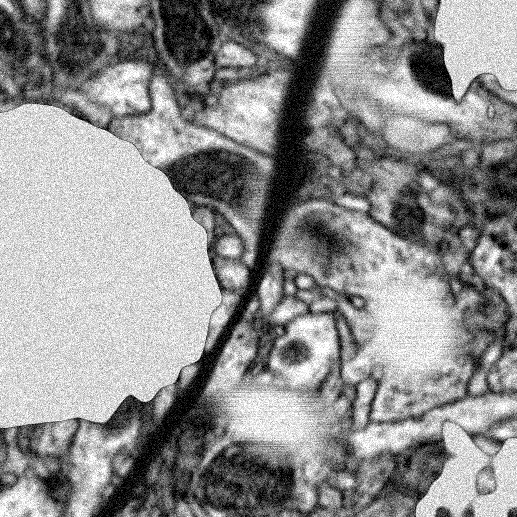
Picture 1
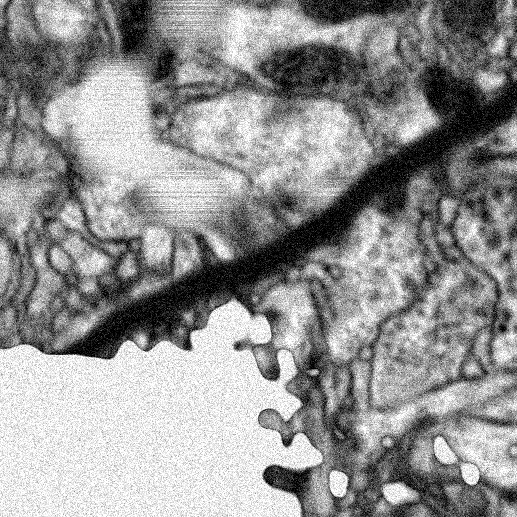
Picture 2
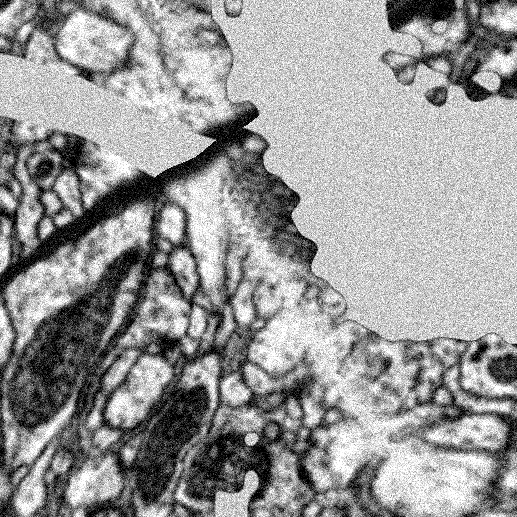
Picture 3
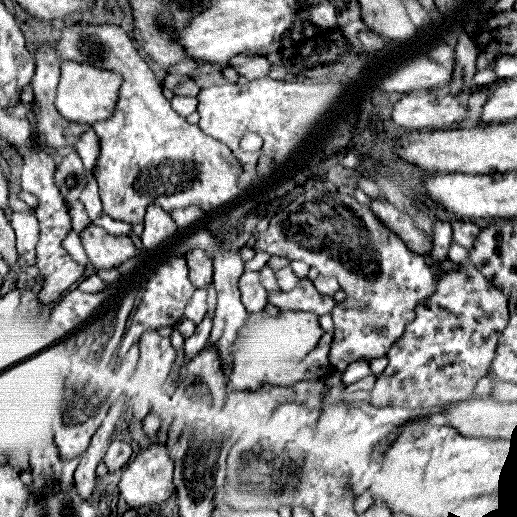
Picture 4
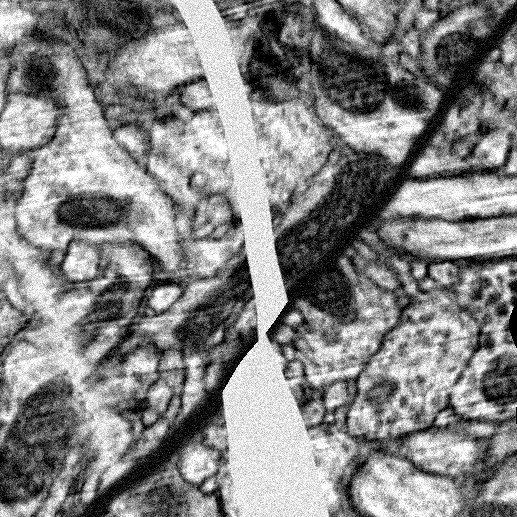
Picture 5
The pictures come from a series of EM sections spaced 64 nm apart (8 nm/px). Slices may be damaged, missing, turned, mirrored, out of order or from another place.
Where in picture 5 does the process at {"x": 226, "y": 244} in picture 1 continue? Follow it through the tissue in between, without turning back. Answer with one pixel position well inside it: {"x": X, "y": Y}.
{"x": 166, "y": 295}

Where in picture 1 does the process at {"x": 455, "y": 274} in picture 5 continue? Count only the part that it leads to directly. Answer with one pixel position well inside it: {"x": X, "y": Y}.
{"x": 469, "y": 235}

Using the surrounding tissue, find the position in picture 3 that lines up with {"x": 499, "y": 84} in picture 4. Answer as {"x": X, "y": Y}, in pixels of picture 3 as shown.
{"x": 500, "y": 35}

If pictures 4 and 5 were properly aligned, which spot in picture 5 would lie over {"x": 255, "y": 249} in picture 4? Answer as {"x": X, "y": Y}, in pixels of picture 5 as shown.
{"x": 228, "y": 331}

